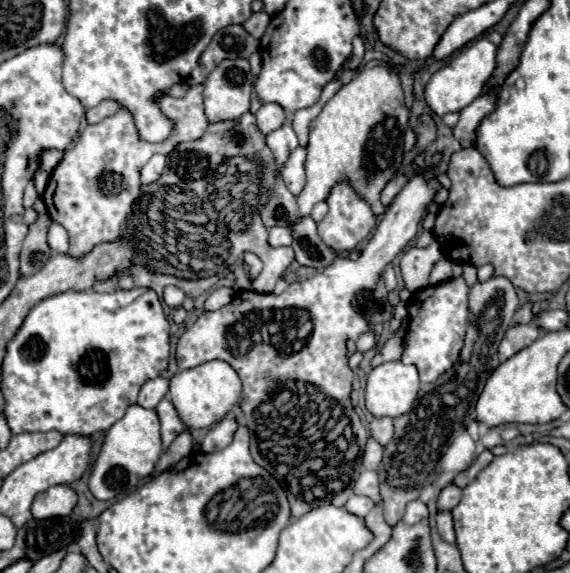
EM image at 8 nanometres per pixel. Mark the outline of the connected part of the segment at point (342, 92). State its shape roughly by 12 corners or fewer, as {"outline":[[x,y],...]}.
{"outline":[[364,64],[310,124],[300,214],[348,180],[376,216],[402,164],[398,74]]}

